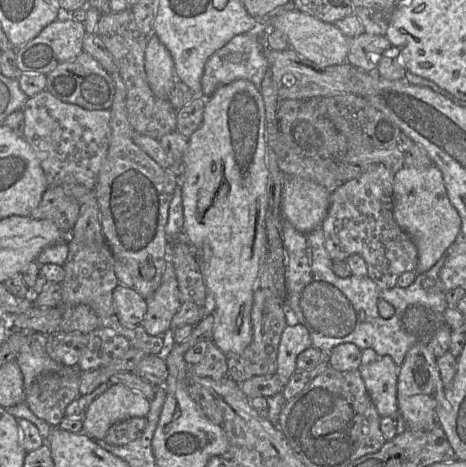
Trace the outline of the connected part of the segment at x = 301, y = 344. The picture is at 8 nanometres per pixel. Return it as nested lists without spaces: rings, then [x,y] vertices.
[[[300,323],[286,326],[280,338],[276,374],[286,385],[296,371],[298,355],[311,347],[311,338],[306,327]]]

